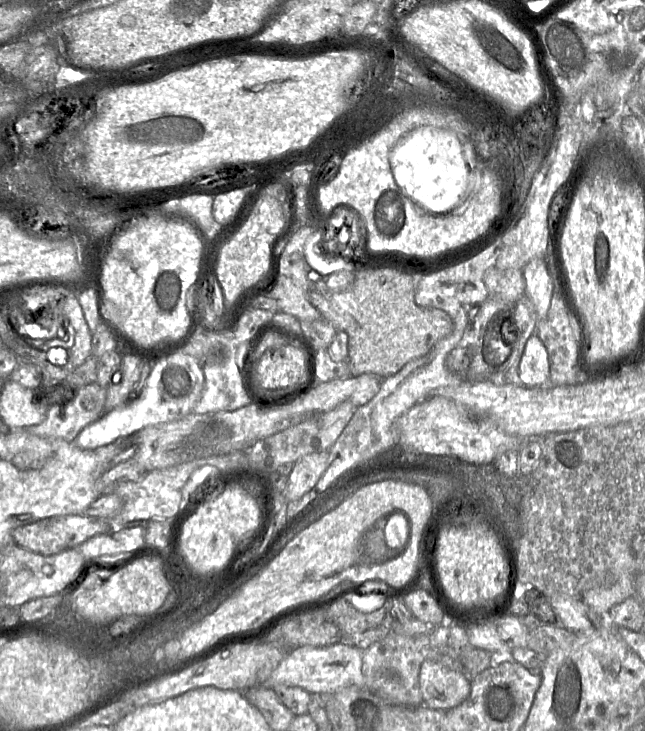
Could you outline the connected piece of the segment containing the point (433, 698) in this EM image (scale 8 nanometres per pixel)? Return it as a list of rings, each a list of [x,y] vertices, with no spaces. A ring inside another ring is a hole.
[[[433,660],[420,667],[419,687],[423,705],[448,711],[464,702],[471,690],[470,678]]]

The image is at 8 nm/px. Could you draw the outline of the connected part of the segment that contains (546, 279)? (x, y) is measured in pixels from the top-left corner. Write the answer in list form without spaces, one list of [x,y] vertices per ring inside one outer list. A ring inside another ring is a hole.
[[[533,259],[522,269],[525,295],[533,302],[538,320],[545,319],[554,293],[552,279],[545,259]]]

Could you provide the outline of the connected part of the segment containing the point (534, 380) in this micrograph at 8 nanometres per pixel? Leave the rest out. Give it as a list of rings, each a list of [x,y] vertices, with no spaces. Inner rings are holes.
[[[536,333],[526,342],[519,364],[520,383],[526,387],[550,385],[550,360],[547,350]]]

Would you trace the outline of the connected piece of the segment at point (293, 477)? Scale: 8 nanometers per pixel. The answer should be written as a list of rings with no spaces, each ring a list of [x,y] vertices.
[[[329,451],[311,453],[296,461],[288,477],[287,500],[299,500],[312,490],[324,474],[328,461]]]

